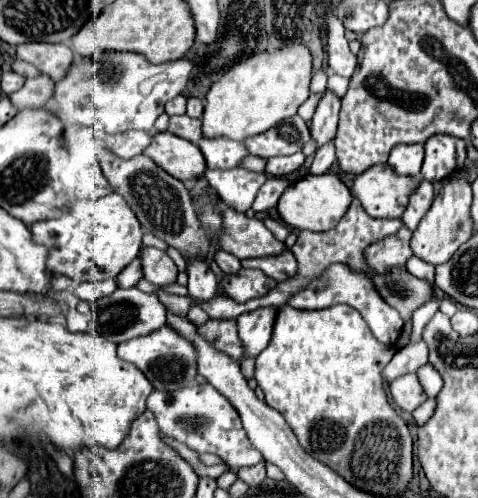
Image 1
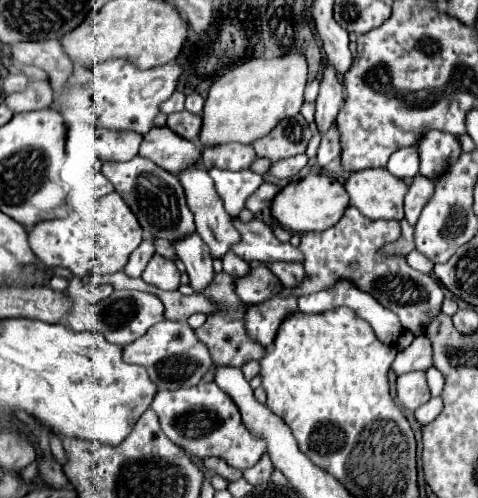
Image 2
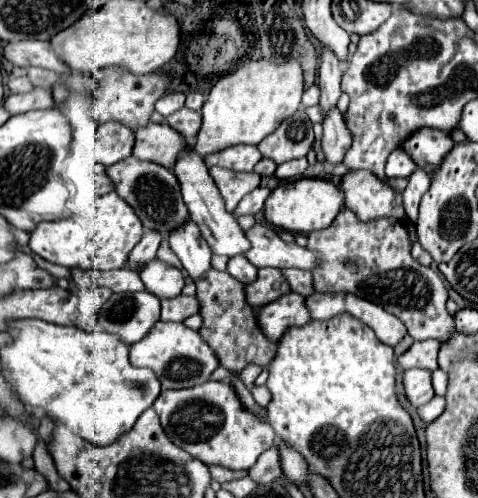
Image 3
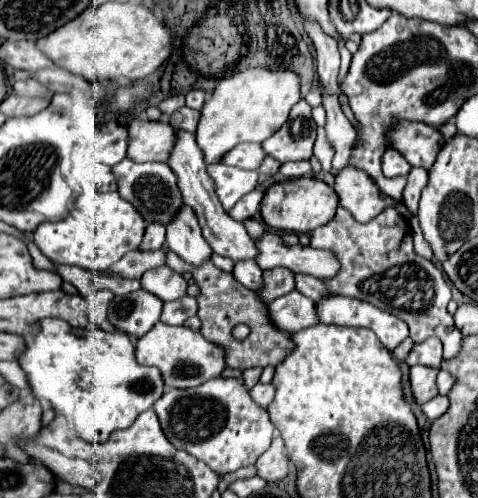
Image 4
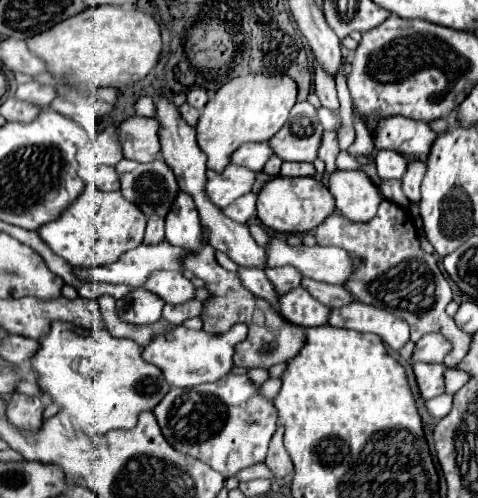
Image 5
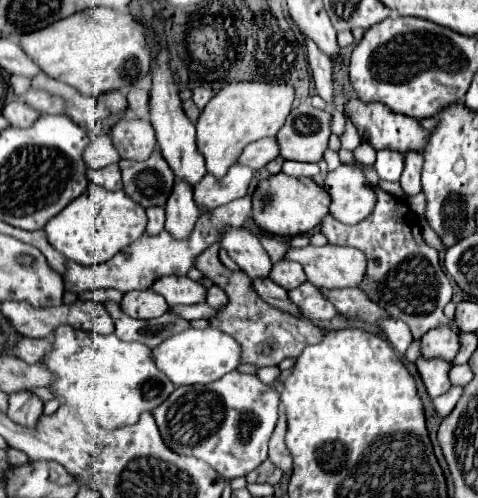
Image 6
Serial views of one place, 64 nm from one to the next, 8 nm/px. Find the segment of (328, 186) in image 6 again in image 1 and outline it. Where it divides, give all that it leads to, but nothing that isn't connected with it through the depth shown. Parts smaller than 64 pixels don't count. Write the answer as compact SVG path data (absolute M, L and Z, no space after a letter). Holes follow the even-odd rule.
M376 164L358 176L350 190L370 216L400 218L408 206L408 196L416 192L416 184L416 178L392 172L390 164Z

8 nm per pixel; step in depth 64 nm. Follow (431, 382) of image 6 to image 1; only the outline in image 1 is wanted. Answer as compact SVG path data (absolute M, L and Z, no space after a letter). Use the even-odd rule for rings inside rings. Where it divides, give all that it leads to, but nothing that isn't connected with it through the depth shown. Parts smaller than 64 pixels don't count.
M406 374L406 376L396 378L390 384L390 394L392 394L394 404L406 412L416 410L426 400L426 394L424 394L416 374Z

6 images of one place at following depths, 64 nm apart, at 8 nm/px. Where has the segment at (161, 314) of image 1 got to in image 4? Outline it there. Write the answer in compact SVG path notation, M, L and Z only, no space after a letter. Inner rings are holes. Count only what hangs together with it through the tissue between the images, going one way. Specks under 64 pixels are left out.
M136 290L126 296L114 296L108 306L108 322L130 338L142 338L158 320L162 300L146 290Z

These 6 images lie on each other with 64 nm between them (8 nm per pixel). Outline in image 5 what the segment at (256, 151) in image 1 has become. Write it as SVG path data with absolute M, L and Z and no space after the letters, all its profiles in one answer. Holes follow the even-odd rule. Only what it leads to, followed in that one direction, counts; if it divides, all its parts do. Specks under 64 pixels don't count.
M310 102L294 104L288 122L268 140L272 152L282 160L314 162L320 146L322 126Z

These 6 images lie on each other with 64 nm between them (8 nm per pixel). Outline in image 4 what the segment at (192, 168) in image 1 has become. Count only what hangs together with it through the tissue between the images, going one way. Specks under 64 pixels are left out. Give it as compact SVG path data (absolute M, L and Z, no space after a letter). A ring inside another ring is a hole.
M132 118L128 122L128 156L134 162L168 162L176 132L168 122Z

